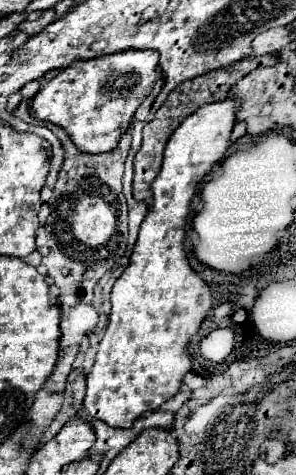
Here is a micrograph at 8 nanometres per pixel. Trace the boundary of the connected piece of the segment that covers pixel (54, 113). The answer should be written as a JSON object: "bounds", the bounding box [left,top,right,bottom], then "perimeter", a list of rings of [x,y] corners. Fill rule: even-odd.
{"bounds":[33,48,159,152],"perimeter":[[[135,48],[113,52],[111,56],[75,60],[51,80],[43,80],[41,90],[33,98],[33,110],[39,120],[61,126],[81,152],[109,152],[121,140],[139,104],[153,90],[153,82],[159,76],[157,62],[159,54],[155,50]]]}

